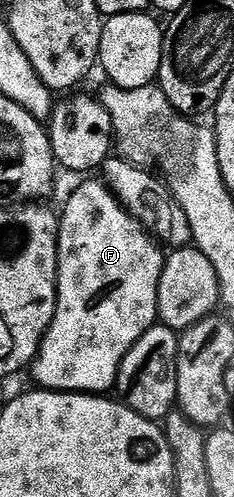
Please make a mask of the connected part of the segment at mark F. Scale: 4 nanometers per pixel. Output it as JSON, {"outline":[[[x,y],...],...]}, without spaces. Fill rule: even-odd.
{"outline":[[[97,180],[78,185],[65,202],[64,212],[59,213],[60,269],[56,272],[56,313],[40,344],[40,353],[30,365],[30,373],[40,383],[37,385],[50,392],[104,394],[115,389],[120,363],[142,334],[149,332],[158,320],[158,286],[166,252],[116,199],[108,185]]]}

